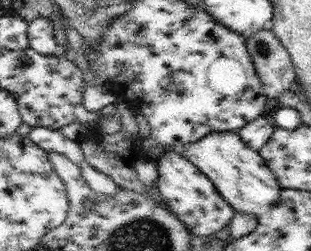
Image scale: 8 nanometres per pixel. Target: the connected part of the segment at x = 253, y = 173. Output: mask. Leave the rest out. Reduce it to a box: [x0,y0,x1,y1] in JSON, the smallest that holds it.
[181,132,282,217]

